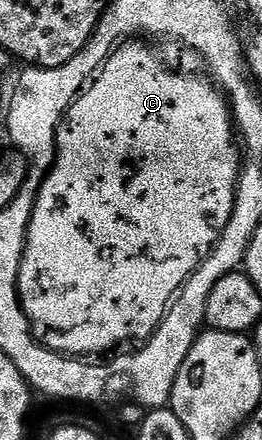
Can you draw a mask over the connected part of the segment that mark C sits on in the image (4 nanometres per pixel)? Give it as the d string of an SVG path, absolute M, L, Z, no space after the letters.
M132 39L120 45L119 48L116 49L115 54L103 64L103 68L99 70L94 80L92 80L87 88L75 98L75 101L71 104L71 108L67 110L66 115L63 117L63 121L59 124L59 134L55 136L55 166L52 167L50 173L48 173L46 179L44 179L41 191L37 195L37 203L33 207L33 219L29 223L27 246L23 252L21 271L19 272L19 298L21 299L25 315L31 323L31 330L35 333L35 337L42 345L53 350L54 353L61 353L64 355L103 353L106 349L115 349L118 345L125 344L126 341L142 343L146 341L148 337L152 337L157 331L159 324L163 321L163 316L165 316L168 309L170 309L171 302L175 300L184 283L193 275L193 271L197 271L199 264L201 264L201 262L203 262L203 260L215 249L215 245L221 239L221 235L225 231L225 227L233 215L235 188L239 182L239 170L241 168L241 149L237 144L237 133L233 128L233 118L227 104L227 98L223 96L222 92L220 92L206 76L203 76L204 78L186 77L183 73L167 73L166 67L159 62L158 55L155 54L149 46L143 44L147 43L139 39Z

